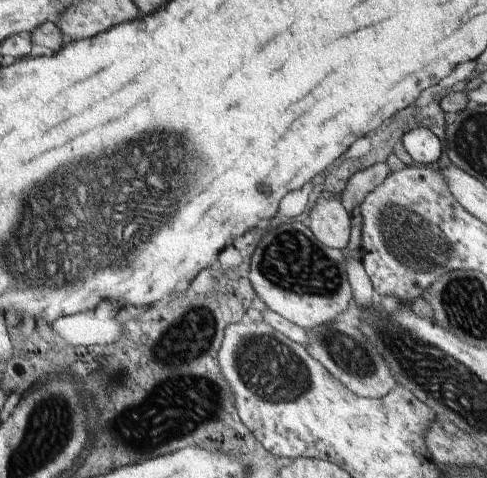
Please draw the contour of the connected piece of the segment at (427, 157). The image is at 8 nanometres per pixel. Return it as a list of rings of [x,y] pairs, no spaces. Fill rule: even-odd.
[[[417,127],[401,137],[406,151],[417,165],[434,165],[442,153],[442,143],[428,128]]]

